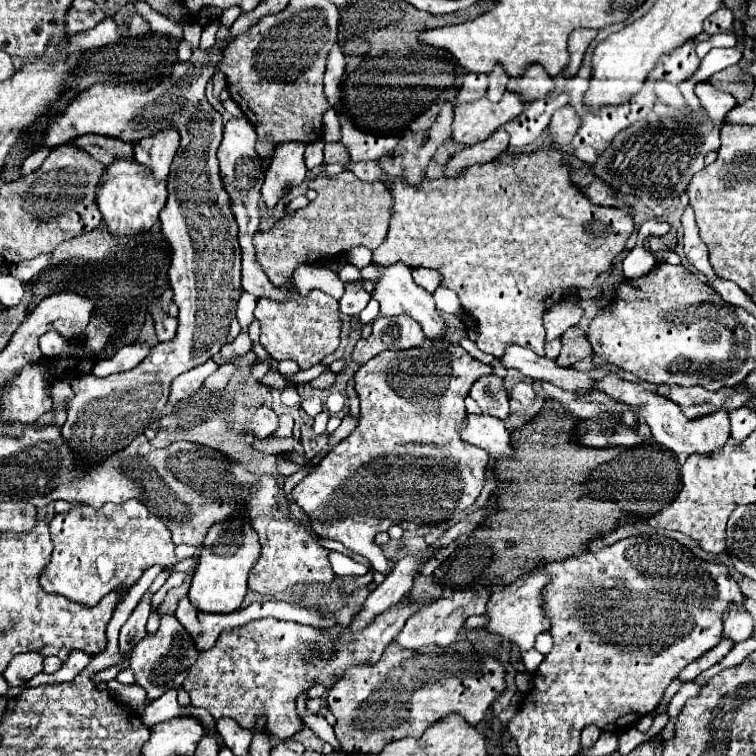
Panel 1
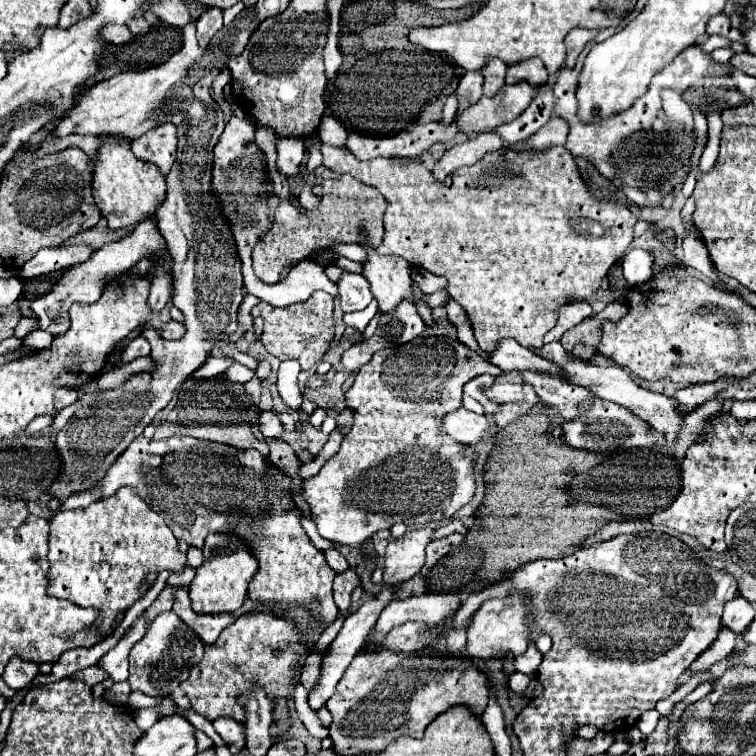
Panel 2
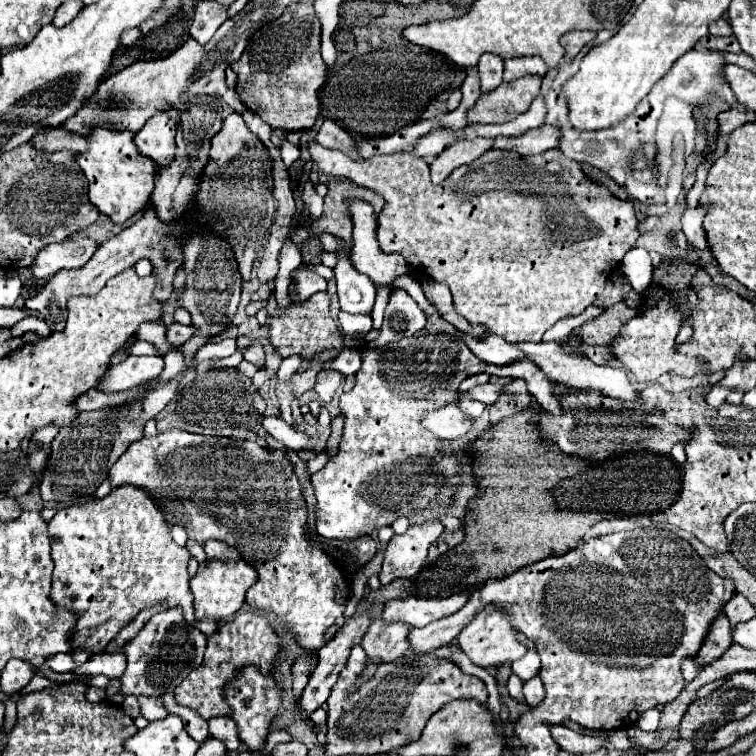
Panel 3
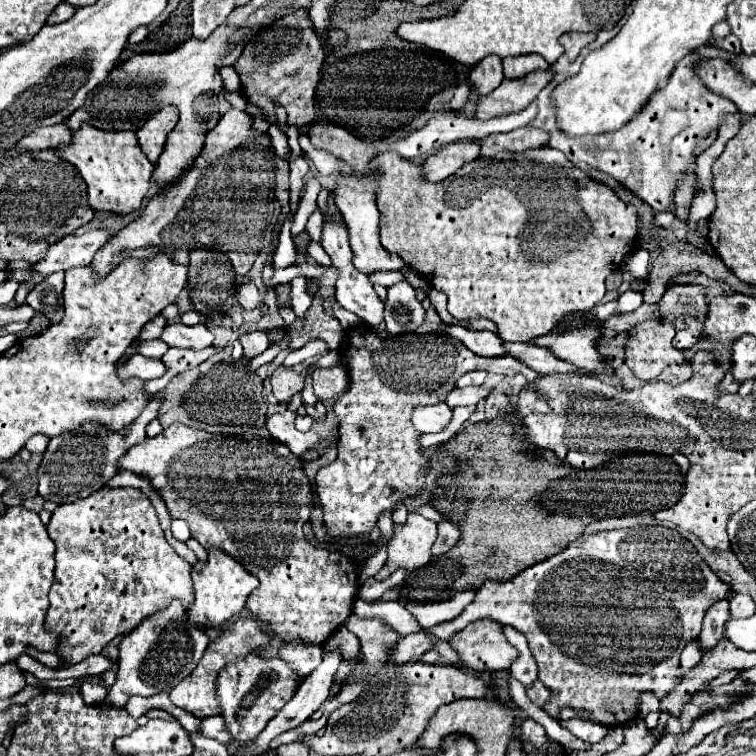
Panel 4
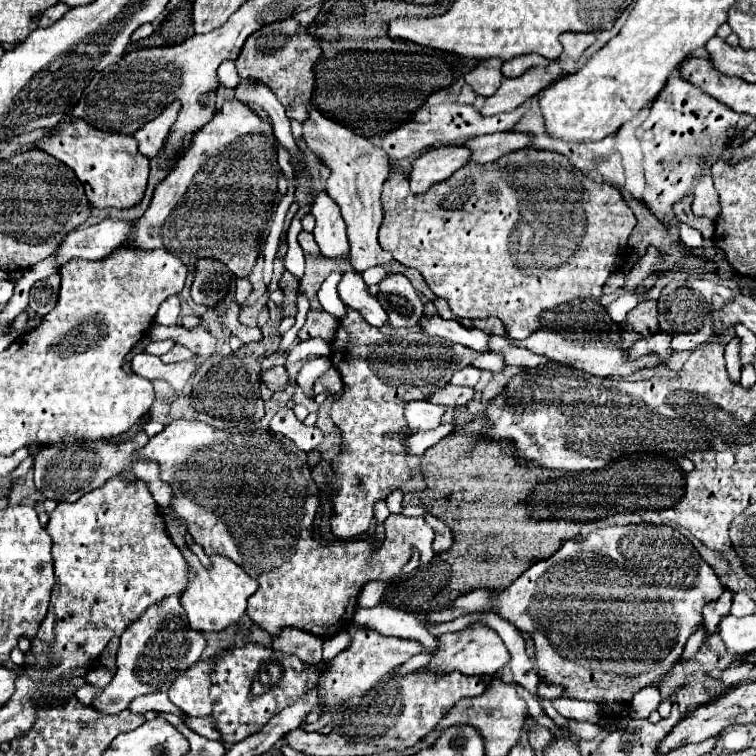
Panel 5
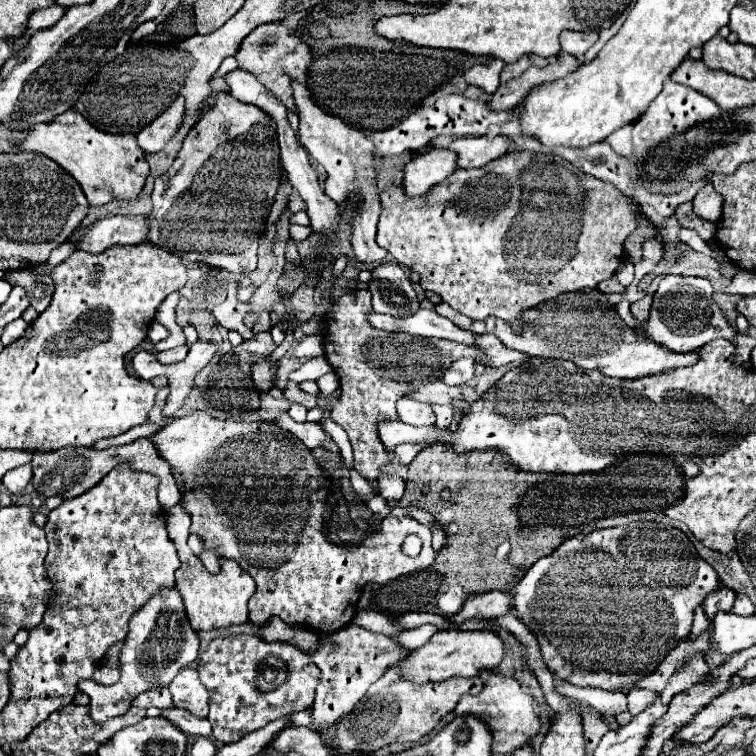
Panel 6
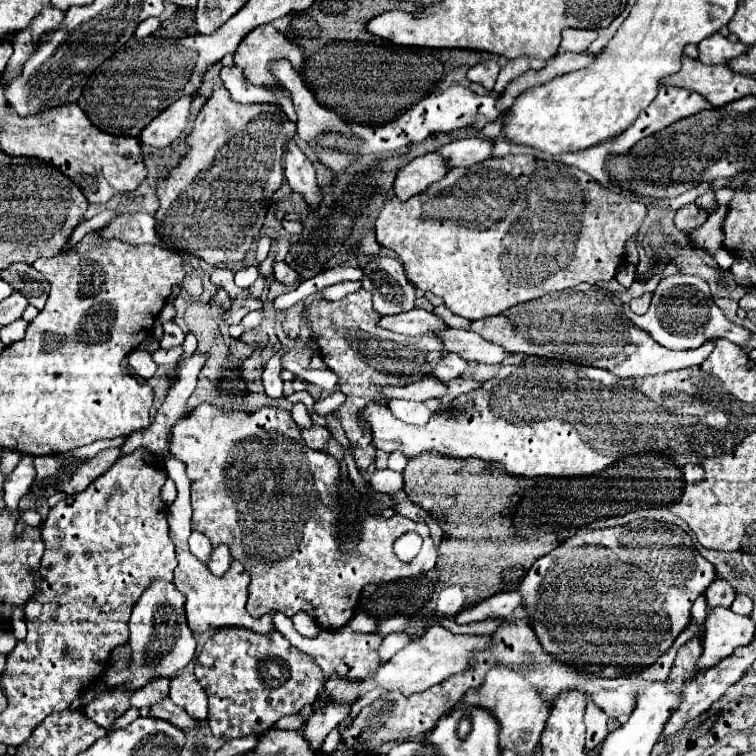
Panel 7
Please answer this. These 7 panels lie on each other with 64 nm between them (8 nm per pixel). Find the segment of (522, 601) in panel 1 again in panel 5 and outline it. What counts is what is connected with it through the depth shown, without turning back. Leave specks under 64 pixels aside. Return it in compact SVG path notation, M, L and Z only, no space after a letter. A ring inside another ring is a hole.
M474 626L468 628L464 632L454 632L454 634L442 634L438 636L438 648L430 652L430 662L428 662L428 670L436 672L436 674L448 674L448 672L462 672L462 674L478 674L478 676L492 676L496 674L502 666L506 666L506 662L510 660L510 654L504 646L504 642L500 640L500 636L486 628L486 626Z

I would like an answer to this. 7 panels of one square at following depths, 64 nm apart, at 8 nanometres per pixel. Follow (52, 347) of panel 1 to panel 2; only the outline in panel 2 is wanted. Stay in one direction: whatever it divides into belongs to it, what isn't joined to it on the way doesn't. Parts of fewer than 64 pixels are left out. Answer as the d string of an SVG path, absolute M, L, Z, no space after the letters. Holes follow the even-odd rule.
M36 330L36 332L30 332L30 334L24 338L24 344L26 344L26 346L34 346L34 348L50 348L52 338L54 338L54 336L52 336L50 332Z

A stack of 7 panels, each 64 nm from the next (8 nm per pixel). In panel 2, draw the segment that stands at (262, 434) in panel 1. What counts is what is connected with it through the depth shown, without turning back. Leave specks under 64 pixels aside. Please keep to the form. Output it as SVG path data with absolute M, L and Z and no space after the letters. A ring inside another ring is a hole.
M262 412L262 416L260 416L260 430L262 430L264 436L280 438L284 434L284 424L280 422L278 416L270 416L268 412Z

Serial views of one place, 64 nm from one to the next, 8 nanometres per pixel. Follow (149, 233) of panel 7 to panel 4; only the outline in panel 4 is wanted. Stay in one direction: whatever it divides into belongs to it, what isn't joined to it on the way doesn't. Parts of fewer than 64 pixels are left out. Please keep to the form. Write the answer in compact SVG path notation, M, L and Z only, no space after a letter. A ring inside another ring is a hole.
M96 228L96 230L88 230L80 236L66 236L62 240L58 240L56 244L52 244L52 248L48 250L46 258L42 258L34 270L48 276L54 274L58 270L66 270L72 266L82 266L82 264L90 264L92 256L96 256L96 252L112 238L112 234L108 232L108 228Z

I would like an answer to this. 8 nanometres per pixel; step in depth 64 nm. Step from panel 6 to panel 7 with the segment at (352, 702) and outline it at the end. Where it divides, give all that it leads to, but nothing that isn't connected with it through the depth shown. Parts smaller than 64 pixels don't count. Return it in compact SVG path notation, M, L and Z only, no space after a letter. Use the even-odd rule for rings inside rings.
M272 612L272 622L276 626L278 632L282 632L292 646L300 648L304 654L312 656L316 660L316 664L322 668L324 672L324 678L328 678L330 674L338 674L342 678L348 678L348 680L362 680L364 676L368 676L372 670L376 670L380 666L380 658L376 654L376 648L380 646L380 640L382 636L378 634L356 634L352 632L348 626L336 630L336 632L328 632L324 630L318 638L306 638L302 634L298 634L292 626L292 620L288 616L284 616L282 612ZM326 700L322 704L318 704L320 708L316 708L314 716L306 722L306 726L302 728L302 736L304 740L308 742L308 746L320 754L322 752L322 744L324 744L324 738L328 736L328 732L332 728L336 728L348 714L350 714L350 708L348 704L344 706L336 706L336 704L326 704Z

